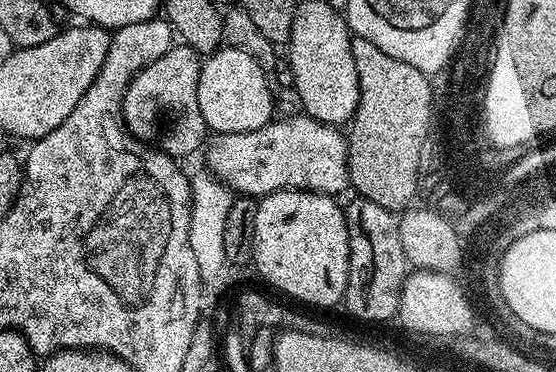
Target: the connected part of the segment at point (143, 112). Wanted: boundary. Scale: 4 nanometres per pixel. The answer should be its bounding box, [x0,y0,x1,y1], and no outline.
[125,44,207,160]

